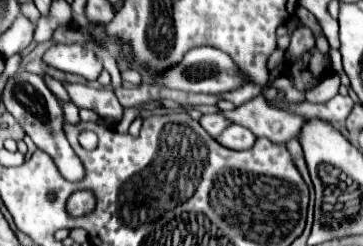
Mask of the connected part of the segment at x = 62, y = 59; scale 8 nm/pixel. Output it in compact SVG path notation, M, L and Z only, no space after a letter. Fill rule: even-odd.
M55 45L43 55L43 61L49 67L55 67L65 73L81 75L87 81L95 81L103 69L93 49L85 45Z

